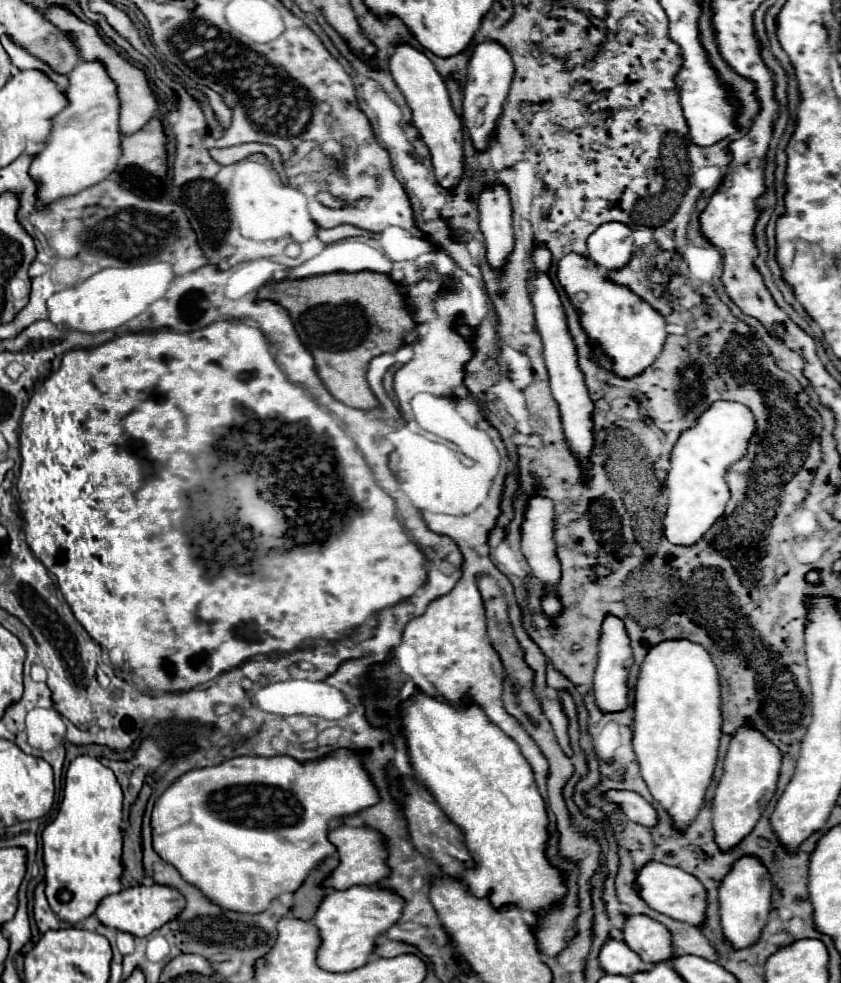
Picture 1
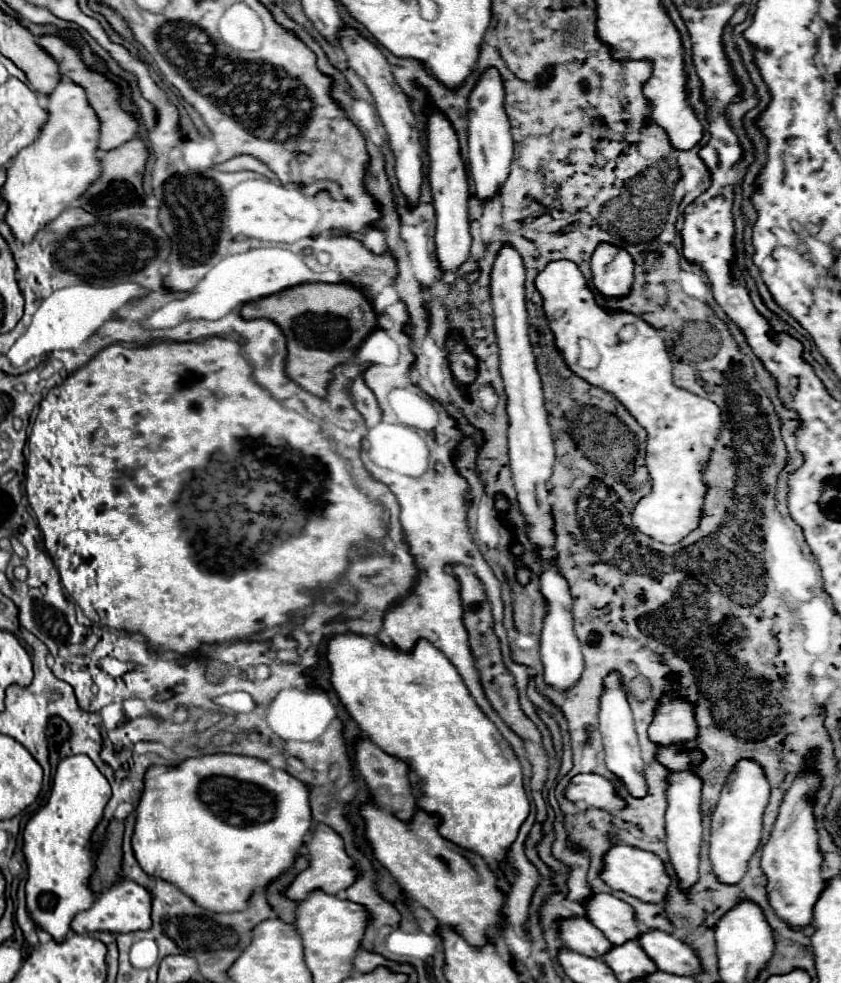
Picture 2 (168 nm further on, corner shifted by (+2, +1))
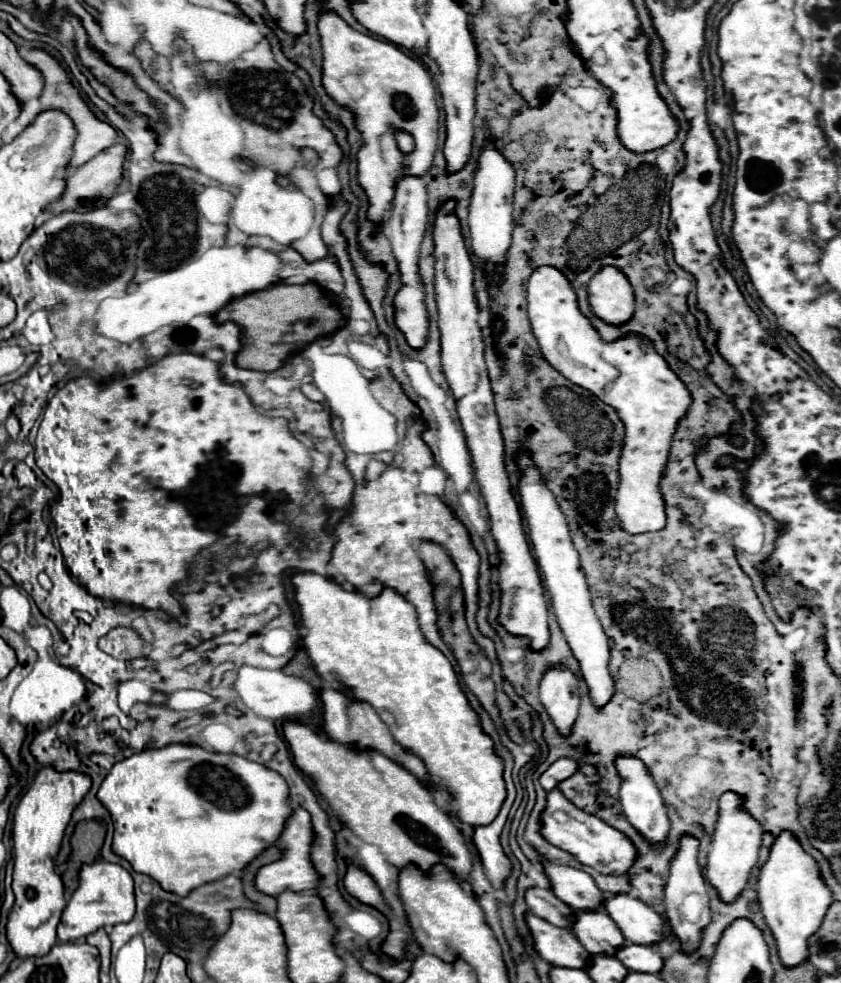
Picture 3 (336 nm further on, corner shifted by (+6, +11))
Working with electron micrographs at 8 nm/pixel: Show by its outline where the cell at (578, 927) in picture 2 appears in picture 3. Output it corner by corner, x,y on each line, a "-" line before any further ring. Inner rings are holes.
528,888
524,894
524,900
528,904
528,910
540,916
542,920
548,920
550,924
560,928
568,926
568,912
572,912
572,908
568,908
566,904
560,904
560,900
556,900
556,896
552,896
550,890

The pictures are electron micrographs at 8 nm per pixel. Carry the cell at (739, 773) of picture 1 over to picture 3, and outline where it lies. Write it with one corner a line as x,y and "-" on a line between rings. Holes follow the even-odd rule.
734,792
722,794
720,818
712,836
712,850
708,854
708,866
706,866
706,880
718,892
720,900
726,904
734,902
746,890
750,870
758,862
758,848
762,840
760,824
756,824
756,820
752,820
752,816
748,816
748,812
740,808
740,804
742,800

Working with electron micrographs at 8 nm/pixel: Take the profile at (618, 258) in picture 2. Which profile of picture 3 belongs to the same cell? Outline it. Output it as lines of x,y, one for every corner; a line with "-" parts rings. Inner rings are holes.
604,266
588,284
588,304
592,312
610,326
620,326
634,316
634,292
628,278

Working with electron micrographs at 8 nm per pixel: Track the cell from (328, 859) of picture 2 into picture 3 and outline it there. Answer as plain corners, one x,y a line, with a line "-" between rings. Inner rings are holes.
296,808
290,818
286,820
286,826
278,838
278,846
282,848
282,858
276,862
270,862
262,868
258,868
254,884
262,894
276,896
278,892
292,890
292,892
304,892
314,890
320,882
312,862
310,862
310,840
312,840
312,828
310,828
310,814
304,808

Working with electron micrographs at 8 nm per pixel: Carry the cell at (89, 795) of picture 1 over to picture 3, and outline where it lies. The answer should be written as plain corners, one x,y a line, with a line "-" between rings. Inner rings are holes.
46,766
38,772
28,792
22,796
20,804
14,810
14,896
16,902
12,910
8,912
6,922
6,938
10,942
12,952
16,958
34,958
44,956
48,950
56,944
56,924
60,922
60,912
64,910
64,886
60,876
54,870
52,858
60,850
60,842
64,836
64,830
70,822
70,816
74,808
82,802
86,792
90,790
90,778
80,772
56,772
54,768

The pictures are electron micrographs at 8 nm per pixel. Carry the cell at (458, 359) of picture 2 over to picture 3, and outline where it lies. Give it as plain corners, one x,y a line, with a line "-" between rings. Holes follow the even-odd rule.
444,202
436,214
434,226
434,256
436,256
436,302
442,332
442,368
450,390
456,398
460,424
466,434
468,448
472,452
476,480
480,492
490,512
492,536
498,544
500,564
498,564
498,588
500,588
500,612
498,624
506,628
512,636
522,636
530,640
532,652
542,652
550,644
548,628
548,604
544,600
544,586
538,574
536,560
530,554
522,530
522,516
514,500
508,474
504,468
504,442
498,428
498,418
494,412
494,398
490,390
490,378
484,364
484,340
478,328
478,304
474,298
474,266
466,250
466,242
460,234
458,218
454,216
454,202

